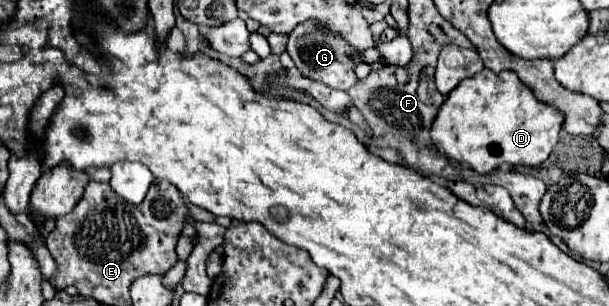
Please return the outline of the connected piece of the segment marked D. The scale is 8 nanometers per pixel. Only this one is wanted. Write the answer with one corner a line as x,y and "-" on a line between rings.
483,68
479,74
459,82
453,88
453,92
447,96
431,128
431,138
435,146
451,160
469,164
479,174
487,174
499,166
539,166
543,164
549,158
553,146
559,142
561,126
563,126
563,112
555,106
549,106
537,100
531,88
527,88
515,76
515,72
505,70
501,74
495,74

